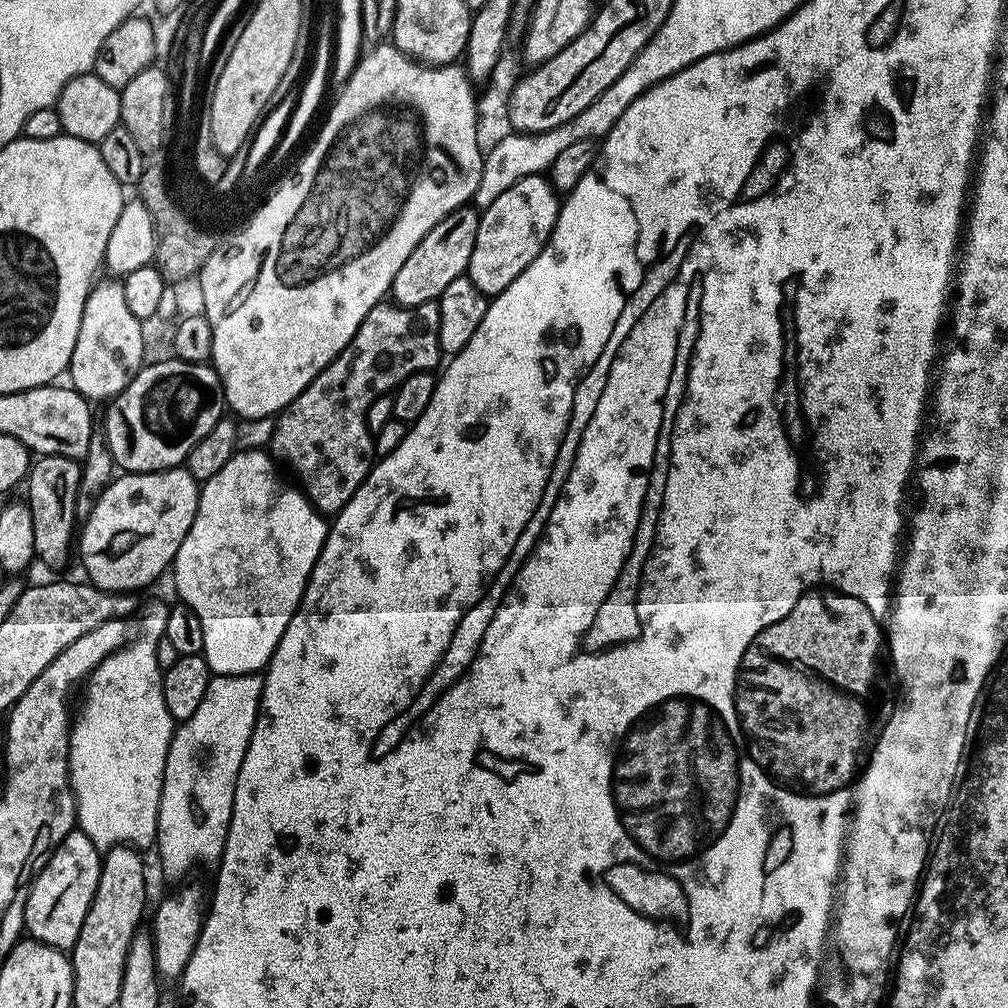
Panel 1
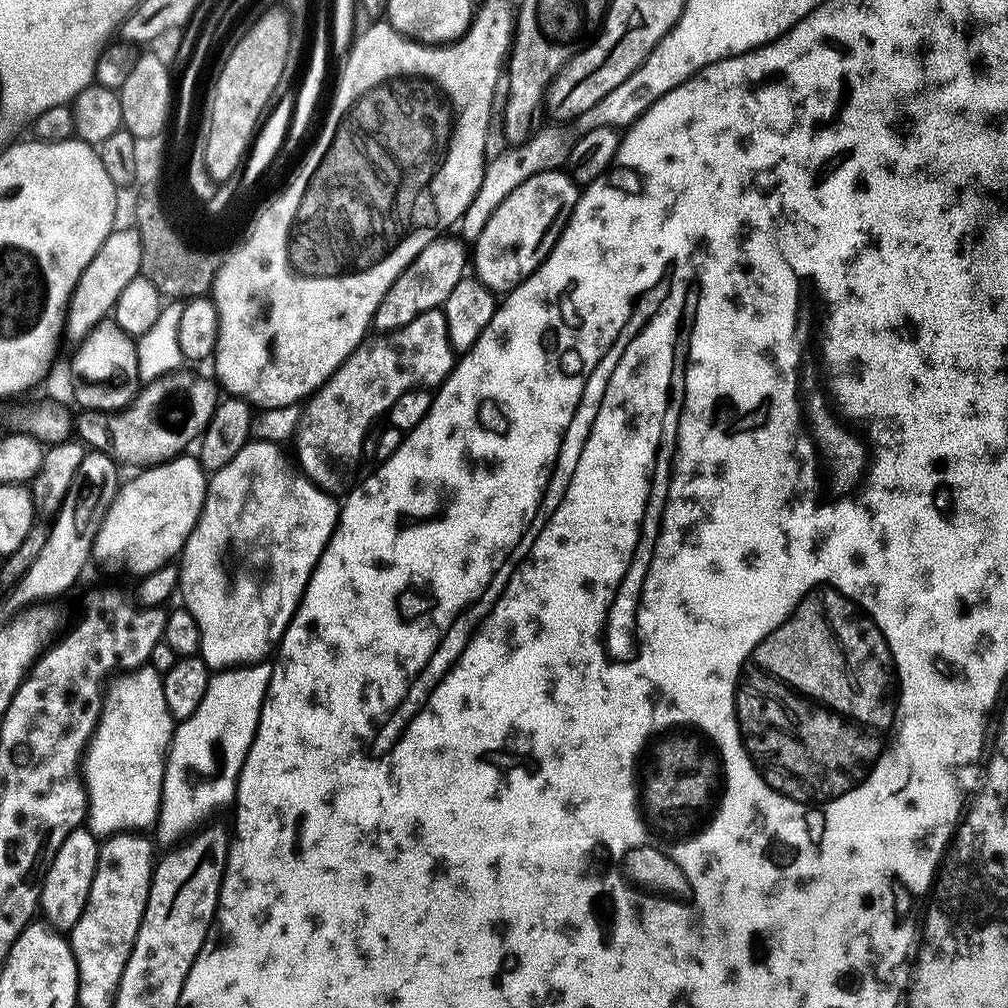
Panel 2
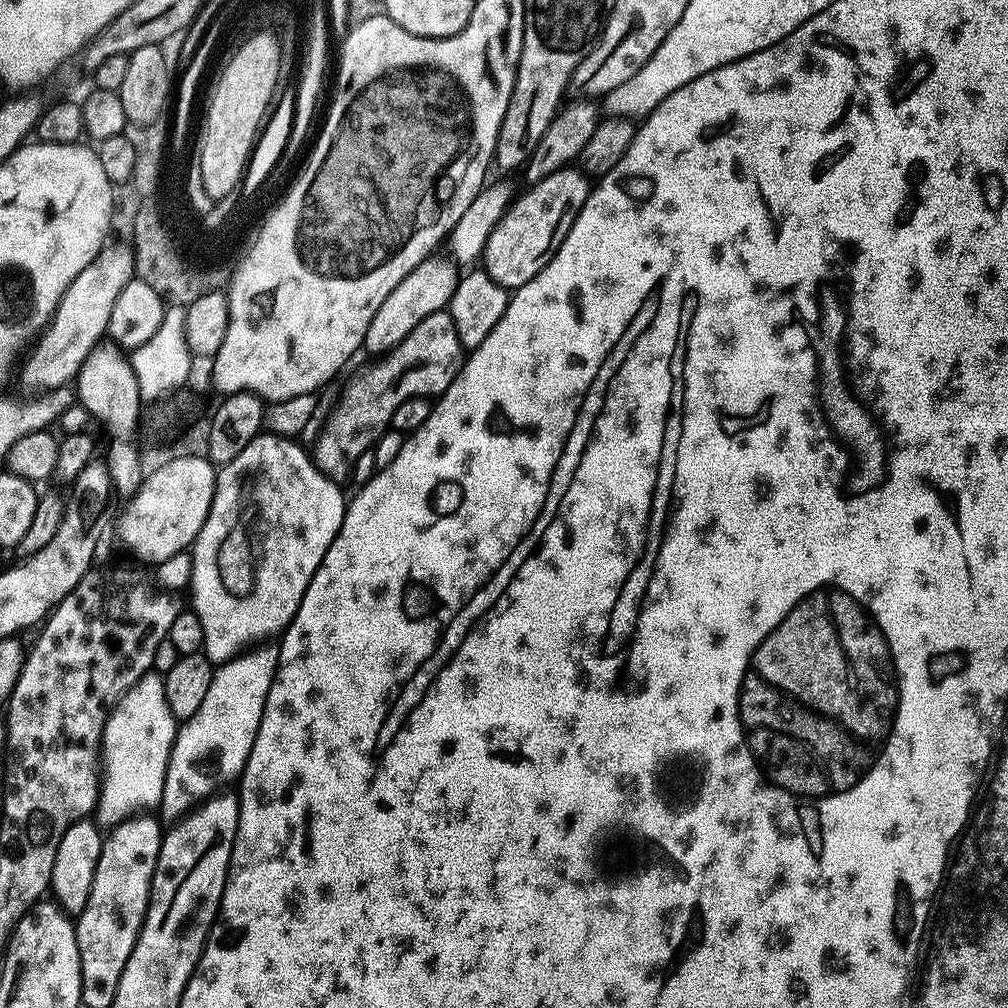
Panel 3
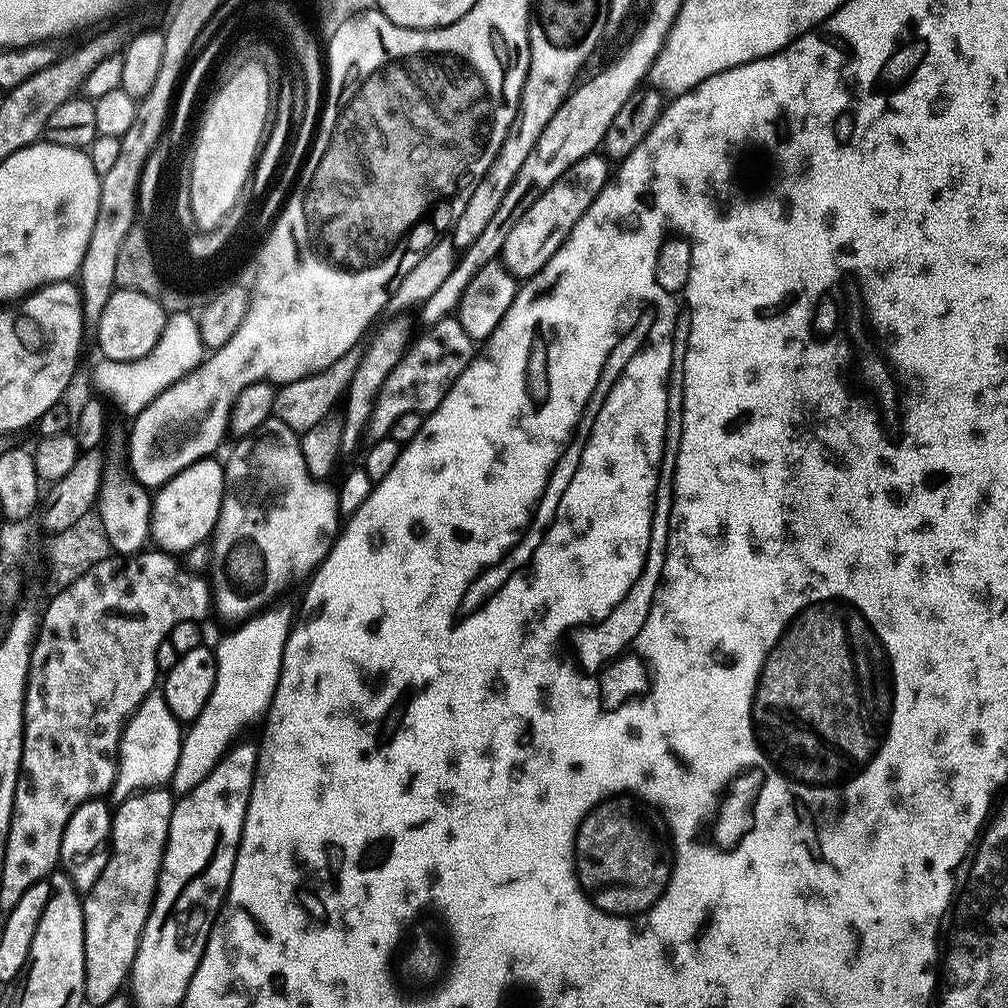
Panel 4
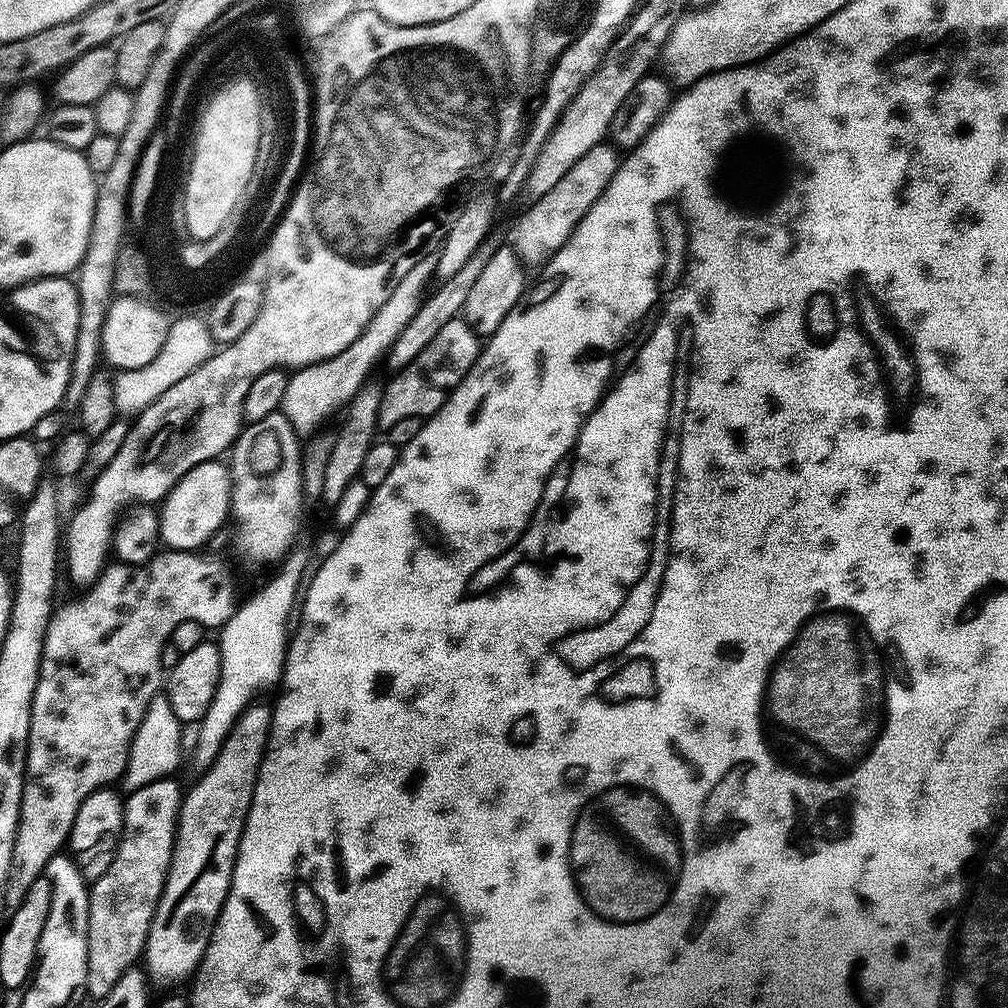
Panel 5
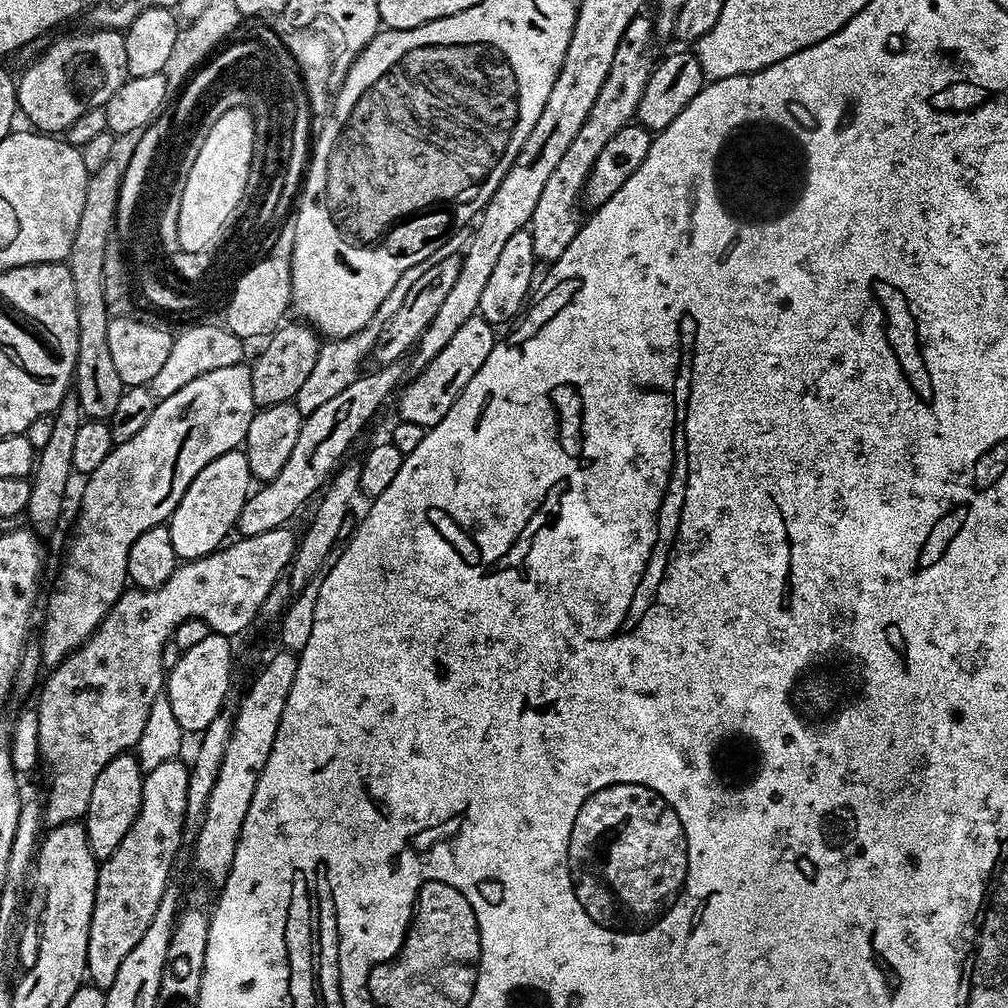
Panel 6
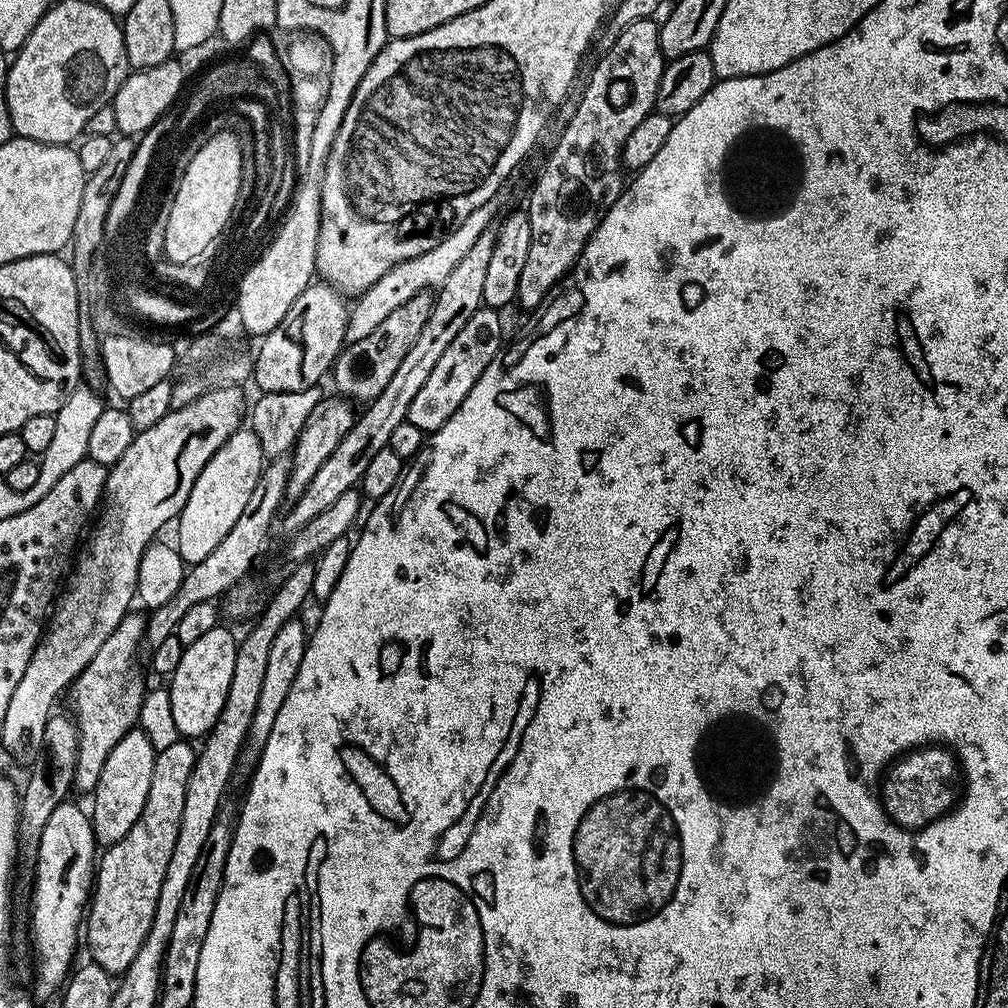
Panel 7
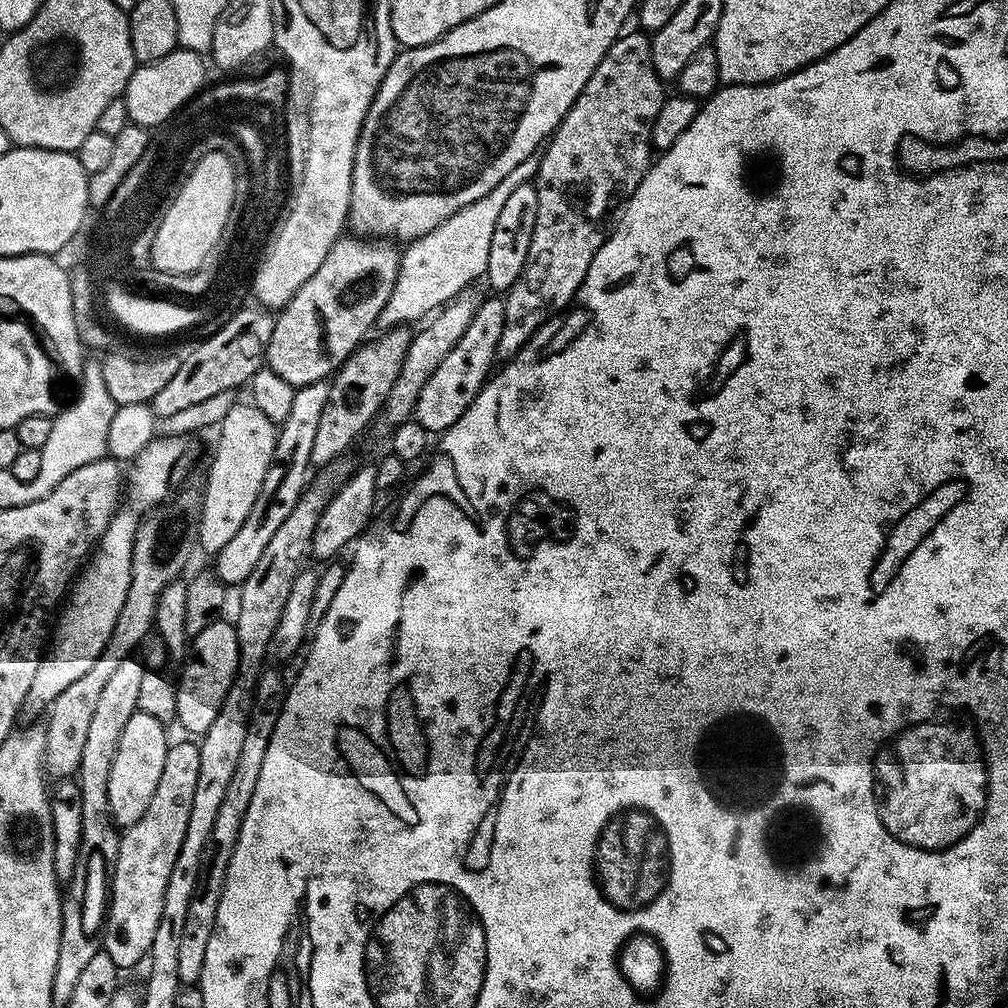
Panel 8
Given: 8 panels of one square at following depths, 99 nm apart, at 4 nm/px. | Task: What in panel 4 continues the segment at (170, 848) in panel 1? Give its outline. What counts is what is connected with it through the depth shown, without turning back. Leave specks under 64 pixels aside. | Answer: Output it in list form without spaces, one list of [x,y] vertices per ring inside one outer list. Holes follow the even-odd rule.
[[[273,607],[261,611],[243,621],[233,636],[228,636],[220,645],[215,645],[216,681],[214,690],[210,690],[210,698],[206,706],[202,706],[202,714],[187,725],[180,741],[180,757],[170,781],[173,793],[183,794],[194,790],[198,782],[202,782],[214,770],[229,748],[237,743],[240,731],[247,724],[252,724],[267,713],[272,702],[272,695],[280,677],[284,643],[294,627],[294,616],[282,609]]]

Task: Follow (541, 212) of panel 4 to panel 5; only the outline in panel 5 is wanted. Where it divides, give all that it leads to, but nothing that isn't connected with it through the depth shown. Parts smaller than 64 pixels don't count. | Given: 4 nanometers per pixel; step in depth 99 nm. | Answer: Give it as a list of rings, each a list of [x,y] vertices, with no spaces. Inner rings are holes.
[[[598,143],[586,150],[586,154],[582,154],[582,158],[578,158],[578,162],[574,162],[574,166],[570,166],[569,170],[562,174],[562,178],[555,183],[552,190],[531,201],[532,205],[513,222],[510,240],[511,247],[519,253],[525,265],[540,266],[552,259],[554,253],[570,238],[578,222],[582,222],[590,206],[594,206],[598,198],[602,198],[606,186],[610,186],[621,163],[621,153],[611,143]]]

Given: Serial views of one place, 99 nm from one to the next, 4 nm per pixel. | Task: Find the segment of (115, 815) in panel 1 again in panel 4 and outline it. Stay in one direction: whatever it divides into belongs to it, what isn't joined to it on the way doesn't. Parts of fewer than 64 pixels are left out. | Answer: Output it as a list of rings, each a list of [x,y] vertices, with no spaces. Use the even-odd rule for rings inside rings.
[[[163,691],[149,692],[136,711],[128,717],[120,733],[118,771],[110,793],[111,799],[119,802],[138,792],[167,785],[178,766],[181,739],[181,721],[176,720],[170,706],[166,706]]]

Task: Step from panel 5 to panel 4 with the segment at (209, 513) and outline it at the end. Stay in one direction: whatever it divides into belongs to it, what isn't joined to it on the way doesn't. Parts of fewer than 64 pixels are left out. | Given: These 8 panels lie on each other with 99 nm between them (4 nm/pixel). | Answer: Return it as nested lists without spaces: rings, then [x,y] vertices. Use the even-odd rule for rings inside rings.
[[[205,458],[182,469],[177,476],[160,485],[151,501],[151,543],[169,554],[188,552],[195,544],[203,540],[205,543],[216,527],[223,497],[224,464],[221,461]]]

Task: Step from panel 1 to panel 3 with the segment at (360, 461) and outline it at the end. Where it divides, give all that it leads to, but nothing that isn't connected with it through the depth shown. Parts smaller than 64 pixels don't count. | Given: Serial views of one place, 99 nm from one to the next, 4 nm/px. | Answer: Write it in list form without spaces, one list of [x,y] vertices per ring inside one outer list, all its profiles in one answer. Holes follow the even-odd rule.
[[[447,310],[430,314],[430,318],[422,318],[422,322],[406,334],[397,348],[381,355],[373,368],[366,369],[361,376],[345,383],[340,400],[314,443],[317,470],[330,480],[344,482],[352,467],[359,462],[360,455],[364,451],[365,455],[389,431],[394,410],[398,410],[406,398],[441,396],[460,373],[465,356],[466,349],[460,345],[458,330],[454,330],[452,315]]]

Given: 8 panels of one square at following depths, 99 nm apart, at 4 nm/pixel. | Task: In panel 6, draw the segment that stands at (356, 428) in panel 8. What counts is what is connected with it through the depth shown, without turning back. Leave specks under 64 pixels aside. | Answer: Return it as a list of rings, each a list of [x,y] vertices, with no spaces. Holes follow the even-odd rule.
[[[459,253],[448,255],[442,262],[431,266],[426,274],[419,275],[414,286],[410,286],[402,306],[398,306],[398,314],[390,318],[390,322],[378,334],[376,345],[372,347],[371,359],[376,360],[377,365],[401,361],[415,347],[417,341],[420,340],[420,335],[426,330],[426,326],[430,326],[434,314],[438,314],[438,309],[441,308],[442,301],[446,299],[447,292],[454,286],[461,269],[461,260],[462,256]]]

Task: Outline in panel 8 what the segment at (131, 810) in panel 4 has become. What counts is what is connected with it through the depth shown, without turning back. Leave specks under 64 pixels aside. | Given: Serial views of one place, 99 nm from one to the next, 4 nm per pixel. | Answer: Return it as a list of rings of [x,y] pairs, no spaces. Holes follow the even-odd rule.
[[[184,739],[188,740],[169,743],[158,787],[142,818],[138,818],[134,826],[120,832],[120,845],[110,877],[108,910],[102,929],[102,950],[110,954],[121,970],[134,967],[151,953],[158,918],[162,918],[166,882],[170,882],[170,870],[174,870],[178,850],[182,850],[182,838],[186,838],[190,805],[194,803],[194,790],[198,787],[200,746],[195,739]]]

